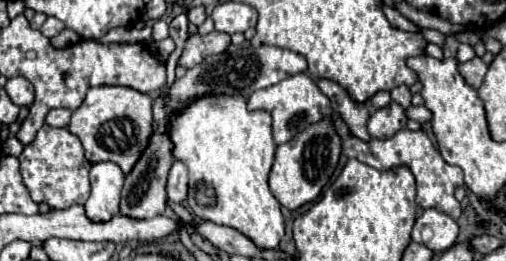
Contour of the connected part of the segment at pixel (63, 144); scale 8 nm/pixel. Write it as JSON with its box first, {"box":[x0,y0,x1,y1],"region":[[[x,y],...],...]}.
{"box":[19,125,91,209],"region":[[[43,125],[37,137],[25,145],[19,155],[23,183],[35,203],[47,203],[49,209],[67,209],[71,205],[83,205],[89,195],[89,169],[91,163],[85,159],[83,145],[77,135],[69,129],[57,129]]]}

